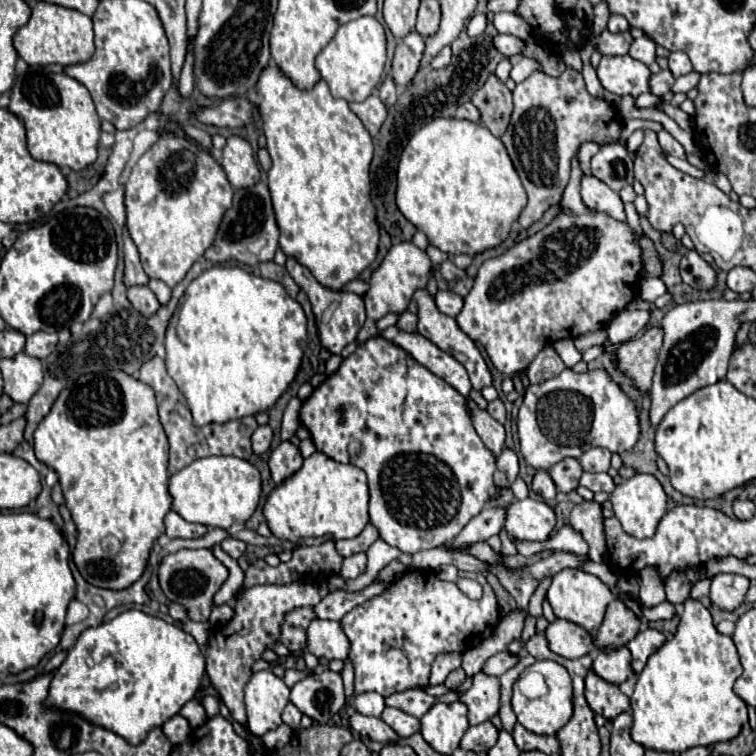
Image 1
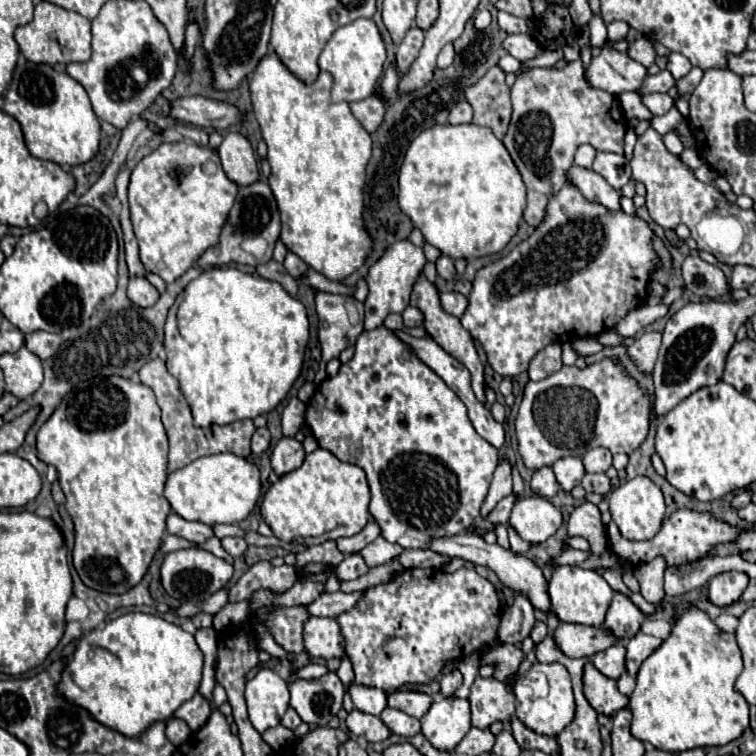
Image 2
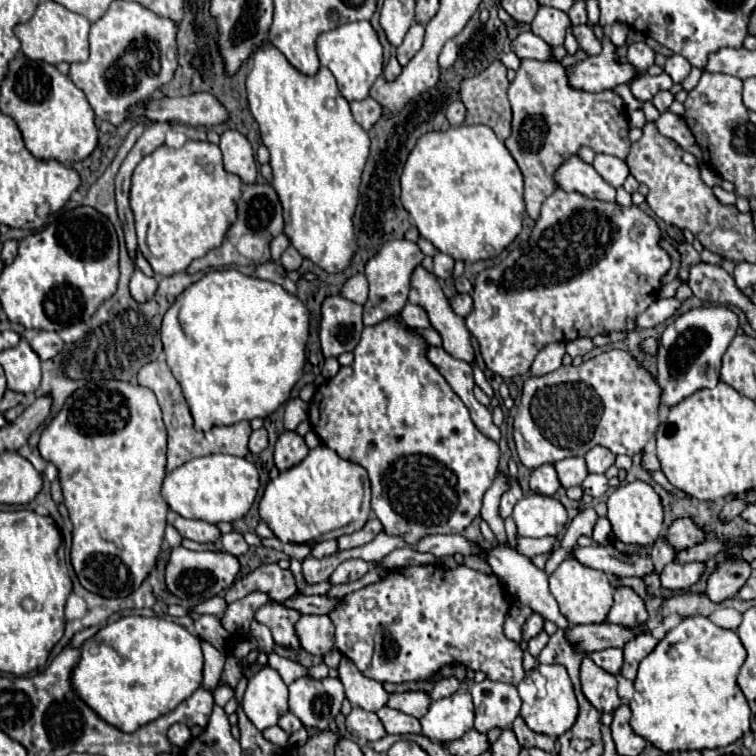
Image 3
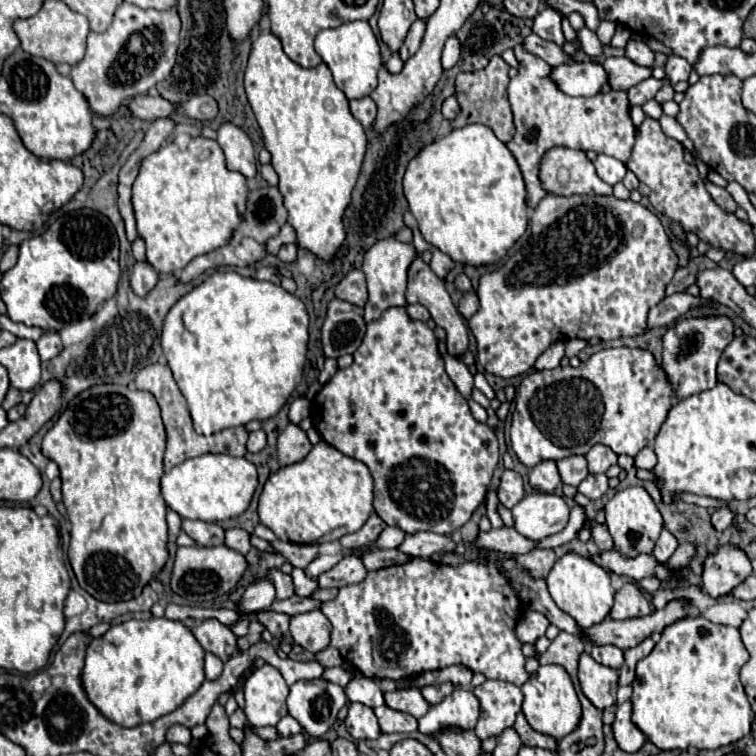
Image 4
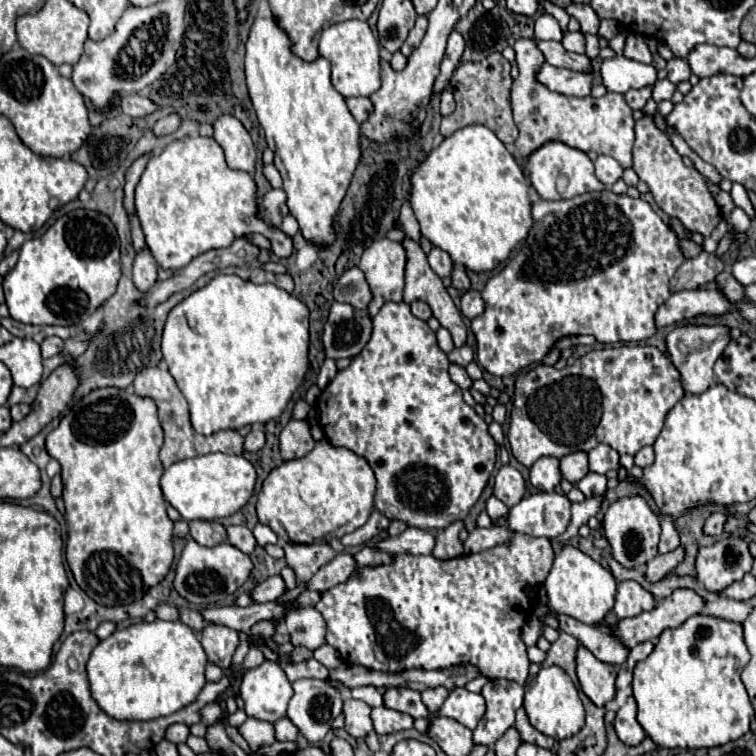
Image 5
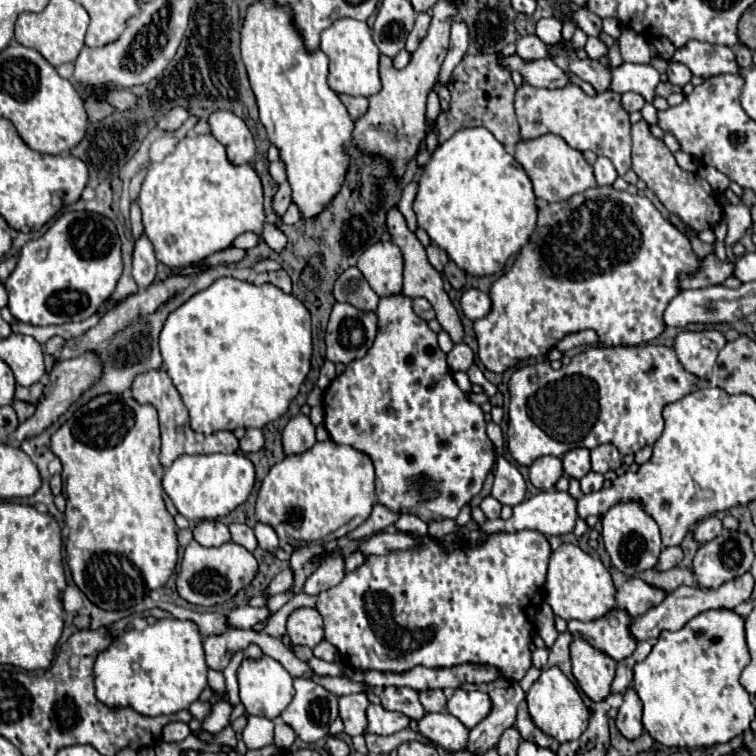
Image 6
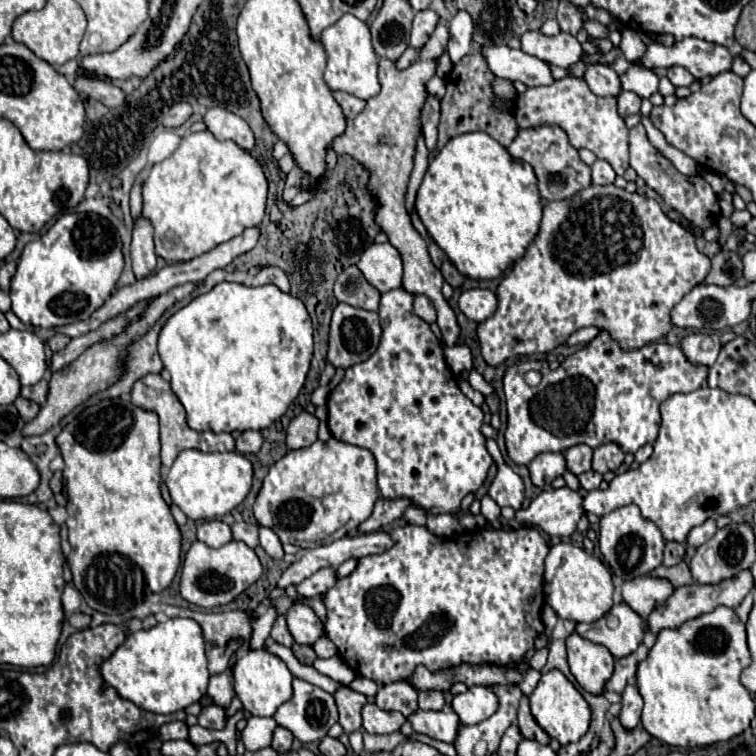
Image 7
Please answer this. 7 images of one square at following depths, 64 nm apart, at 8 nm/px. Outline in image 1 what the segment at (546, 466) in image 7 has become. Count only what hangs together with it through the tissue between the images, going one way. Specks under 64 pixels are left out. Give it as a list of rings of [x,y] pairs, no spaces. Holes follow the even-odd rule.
[[[538,472],[536,476],[534,476],[534,482],[532,482],[532,490],[540,496],[540,498],[556,498],[556,486],[554,486],[554,482],[552,482],[552,478],[550,478],[550,474],[548,472]]]

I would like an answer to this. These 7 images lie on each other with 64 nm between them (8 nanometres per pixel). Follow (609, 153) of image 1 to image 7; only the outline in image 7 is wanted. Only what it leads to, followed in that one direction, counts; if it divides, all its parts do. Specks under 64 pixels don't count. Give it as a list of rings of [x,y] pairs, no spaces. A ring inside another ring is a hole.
[[[596,160],[592,166],[592,184],[612,184],[616,172],[606,160]]]

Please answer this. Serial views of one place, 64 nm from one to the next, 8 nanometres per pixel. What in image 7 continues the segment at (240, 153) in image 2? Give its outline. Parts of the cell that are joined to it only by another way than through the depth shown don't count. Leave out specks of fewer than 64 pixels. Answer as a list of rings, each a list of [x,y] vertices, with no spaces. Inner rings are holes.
[[[210,108],[204,116],[204,124],[216,140],[232,140],[248,152],[254,148],[254,134],[250,126],[240,116],[224,108]]]

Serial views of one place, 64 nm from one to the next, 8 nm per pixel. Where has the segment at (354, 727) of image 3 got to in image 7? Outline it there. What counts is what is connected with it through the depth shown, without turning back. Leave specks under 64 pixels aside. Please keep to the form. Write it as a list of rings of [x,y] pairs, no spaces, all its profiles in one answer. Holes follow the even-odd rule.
[[[340,688],[340,692],[334,694],[338,712],[340,712],[340,726],[344,728],[346,734],[362,730],[362,708],[366,704],[366,696],[352,692],[350,688]]]

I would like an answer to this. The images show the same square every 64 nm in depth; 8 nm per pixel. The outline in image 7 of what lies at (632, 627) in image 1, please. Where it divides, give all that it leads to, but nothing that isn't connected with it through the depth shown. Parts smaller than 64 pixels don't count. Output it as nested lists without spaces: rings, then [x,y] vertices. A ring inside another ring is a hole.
[[[638,576],[622,584],[622,602],[626,602],[638,616],[648,618],[652,608],[664,604],[664,600],[674,592],[668,580]]]

